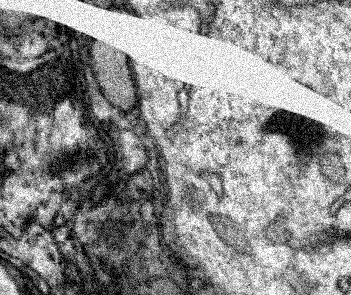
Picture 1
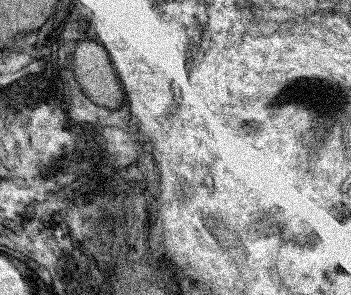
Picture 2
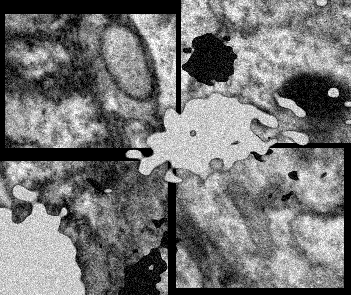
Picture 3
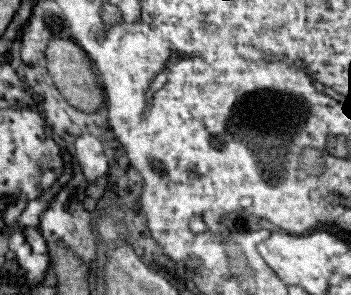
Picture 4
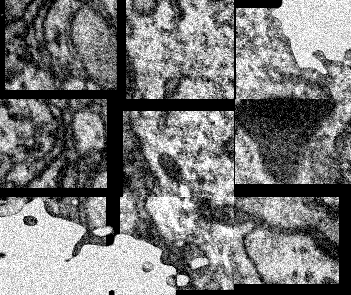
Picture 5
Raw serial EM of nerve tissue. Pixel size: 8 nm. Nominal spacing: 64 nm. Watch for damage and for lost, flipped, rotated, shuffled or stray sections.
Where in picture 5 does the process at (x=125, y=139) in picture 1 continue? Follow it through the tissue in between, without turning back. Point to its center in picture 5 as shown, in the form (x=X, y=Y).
(x=88, y=130)

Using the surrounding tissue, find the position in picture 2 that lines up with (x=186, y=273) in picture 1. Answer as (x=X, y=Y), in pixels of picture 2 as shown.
(x=176, y=274)

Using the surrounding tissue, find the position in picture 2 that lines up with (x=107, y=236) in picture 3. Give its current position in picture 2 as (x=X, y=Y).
(x=90, y=246)

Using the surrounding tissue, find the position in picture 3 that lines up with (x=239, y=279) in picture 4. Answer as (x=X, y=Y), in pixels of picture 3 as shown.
(x=259, y=255)

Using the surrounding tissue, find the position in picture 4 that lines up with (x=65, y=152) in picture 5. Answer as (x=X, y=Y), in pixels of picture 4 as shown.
(x=66, y=181)

